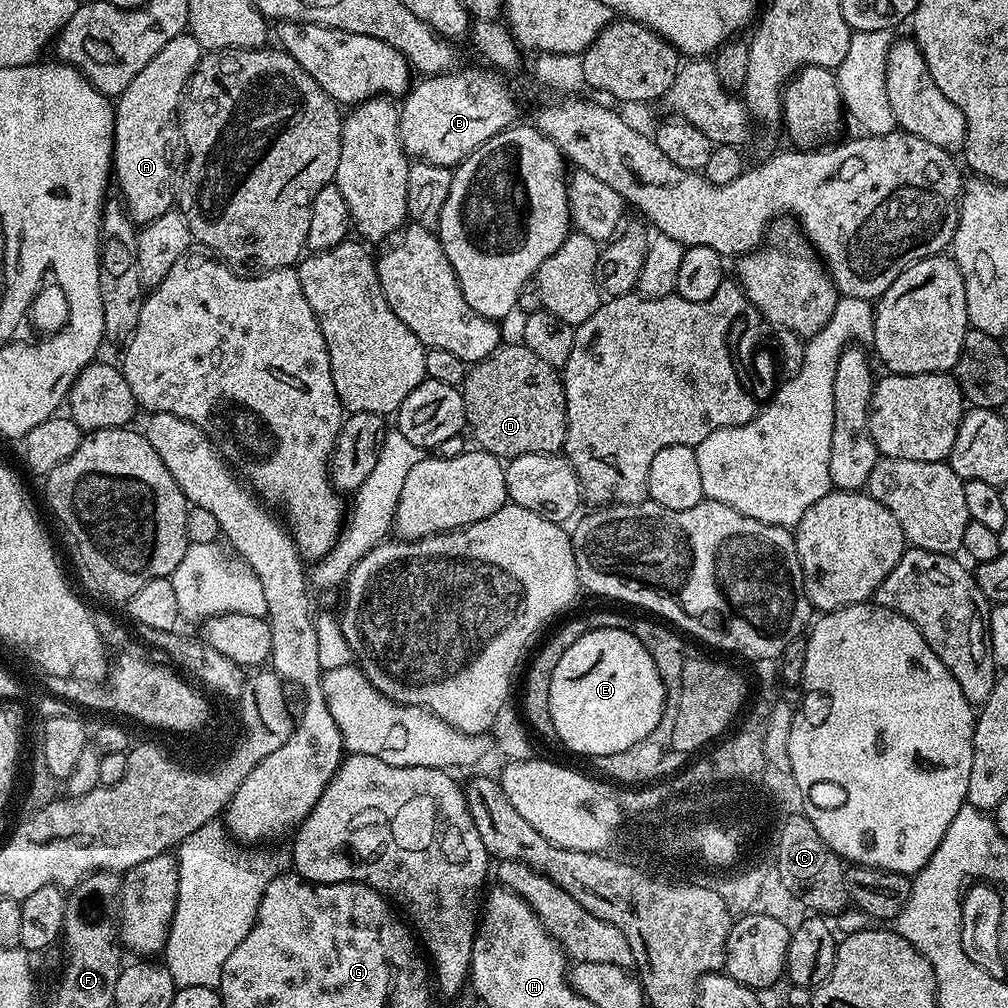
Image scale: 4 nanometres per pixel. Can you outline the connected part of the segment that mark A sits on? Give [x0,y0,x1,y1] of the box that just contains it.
[112,34,202,225]

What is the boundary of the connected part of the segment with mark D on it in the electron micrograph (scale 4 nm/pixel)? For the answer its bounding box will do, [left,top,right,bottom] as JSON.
[462,342,568,462]

